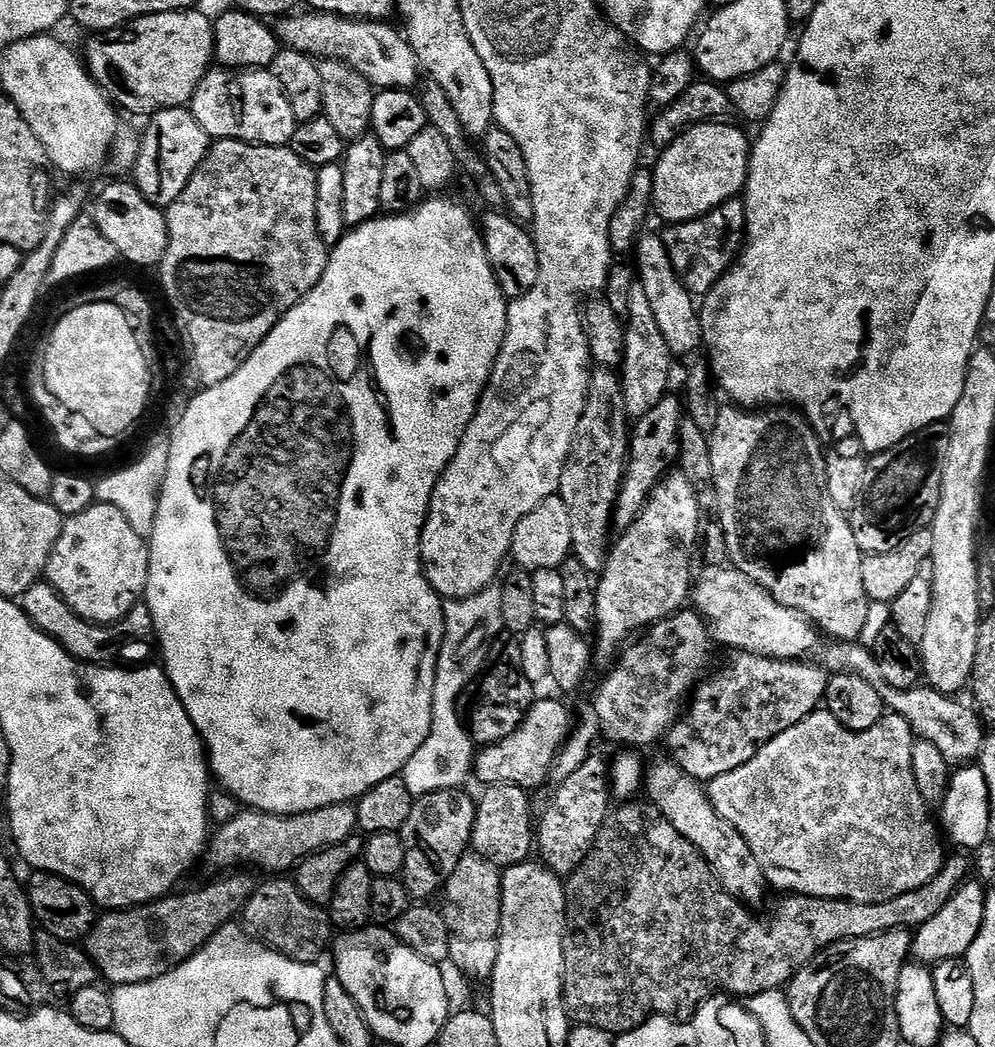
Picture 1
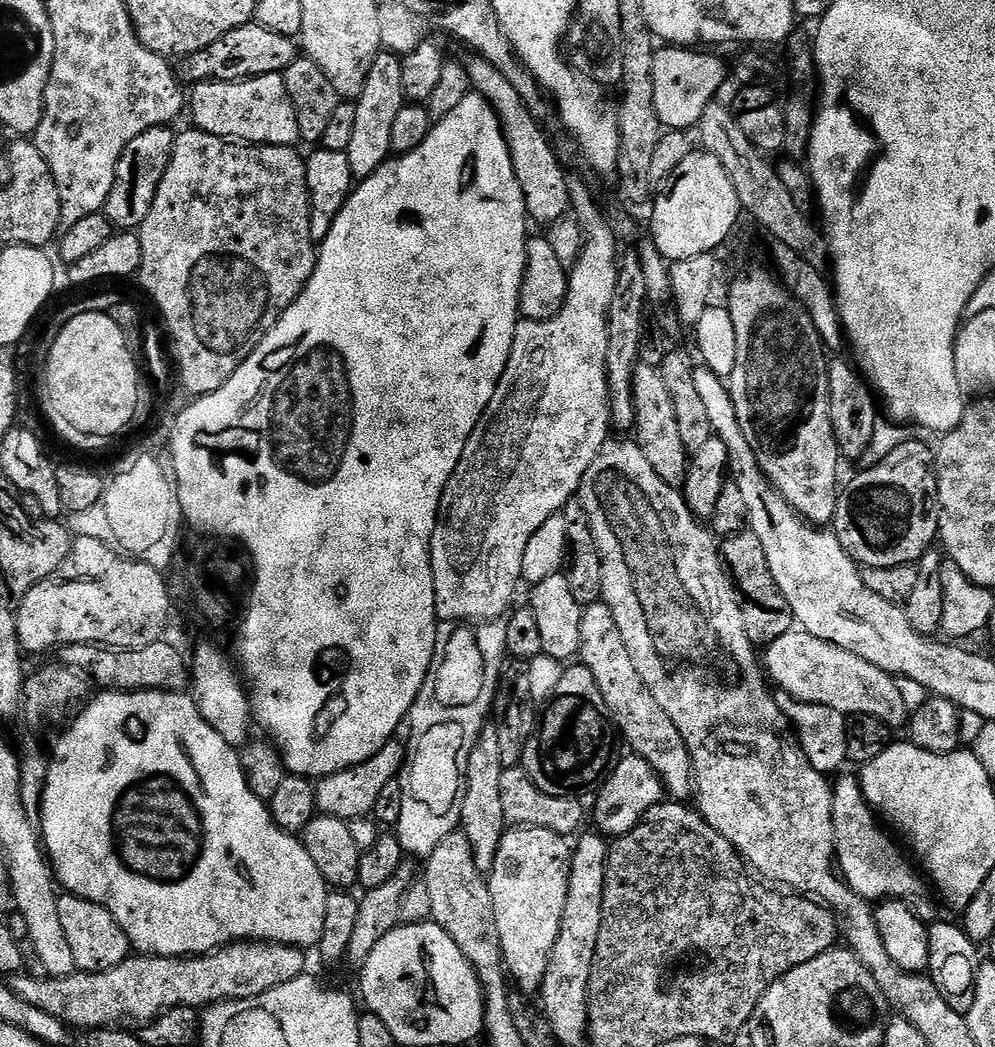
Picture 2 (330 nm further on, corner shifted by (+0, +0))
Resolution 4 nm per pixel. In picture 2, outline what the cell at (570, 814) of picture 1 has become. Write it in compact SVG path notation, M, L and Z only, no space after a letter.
M635 754L627 755L624 757L621 755L615 761L614 767L607 773L606 779L599 785L595 793L595 796L597 795L596 809L593 812L591 809L590 820L596 823L593 824L595 831L605 838L624 836L666 796L664 784L660 781L658 773L650 766L650 762L646 762Z

